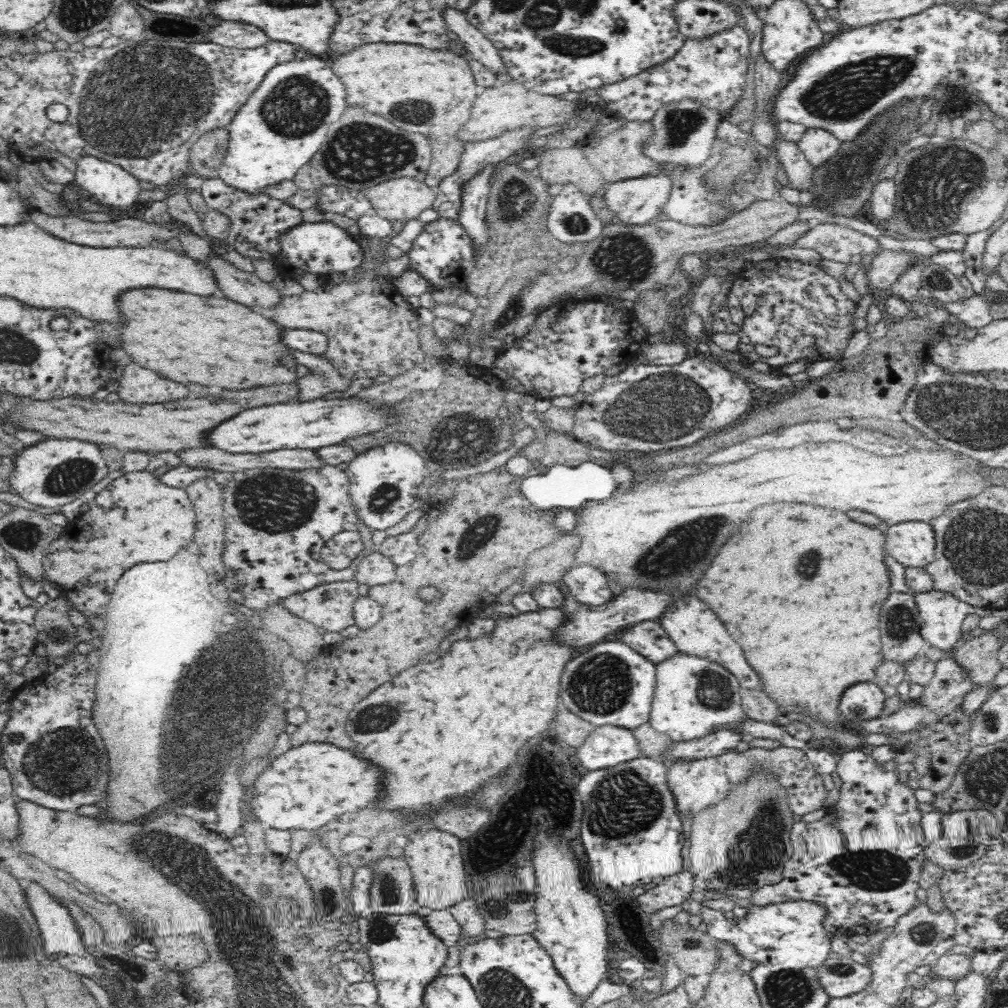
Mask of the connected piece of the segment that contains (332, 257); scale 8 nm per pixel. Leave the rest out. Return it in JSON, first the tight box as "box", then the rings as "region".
{"box":[275,217,363,280],"region":[[[329,217],[322,222],[307,221],[288,230],[280,238],[282,252],[278,254],[275,266],[279,274],[286,278],[296,280],[303,272],[320,273],[329,276],[332,273],[343,273],[363,259],[363,251],[356,237],[346,233],[346,230],[338,227]]]}

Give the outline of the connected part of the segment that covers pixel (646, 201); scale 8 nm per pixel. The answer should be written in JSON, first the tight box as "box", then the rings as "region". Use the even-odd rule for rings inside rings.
{"box":[602,174,671,225],"region":[[[665,174],[622,180],[605,185],[602,204],[605,210],[616,214],[614,218],[617,222],[645,225],[657,222],[670,189],[671,180]]]}

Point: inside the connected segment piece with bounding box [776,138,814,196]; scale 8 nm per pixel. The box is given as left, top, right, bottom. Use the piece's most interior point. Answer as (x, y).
(800, 172)

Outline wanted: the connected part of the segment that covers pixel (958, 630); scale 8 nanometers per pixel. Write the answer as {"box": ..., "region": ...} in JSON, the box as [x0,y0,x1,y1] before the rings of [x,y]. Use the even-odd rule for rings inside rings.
{"box":[915,589,986,655],"region":[[[935,589],[915,594],[915,600],[920,611],[921,627],[919,633],[921,639],[926,645],[940,650],[940,655],[962,642],[964,631],[970,626],[973,615],[982,616],[986,613],[986,610],[981,607],[969,606],[954,596],[948,595],[946,592],[938,592]]]}

